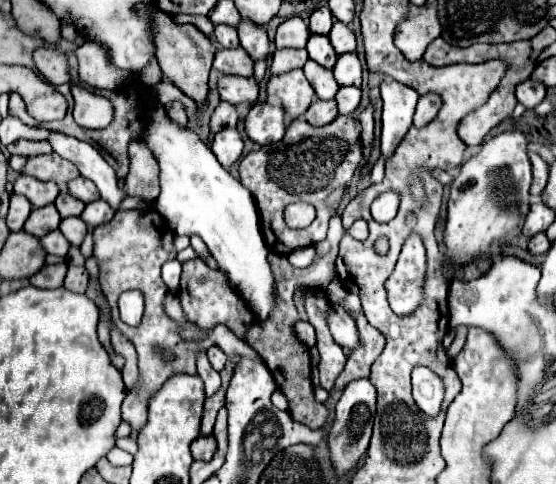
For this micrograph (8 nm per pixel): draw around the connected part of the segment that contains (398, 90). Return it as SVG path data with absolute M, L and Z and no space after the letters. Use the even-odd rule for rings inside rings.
M386 76L386 80L382 82L380 88L382 88L382 100L384 100L382 158L390 160L390 156L400 146L400 140L404 140L404 134L412 126L414 108L418 102L418 92L410 86L396 82L390 76Z

